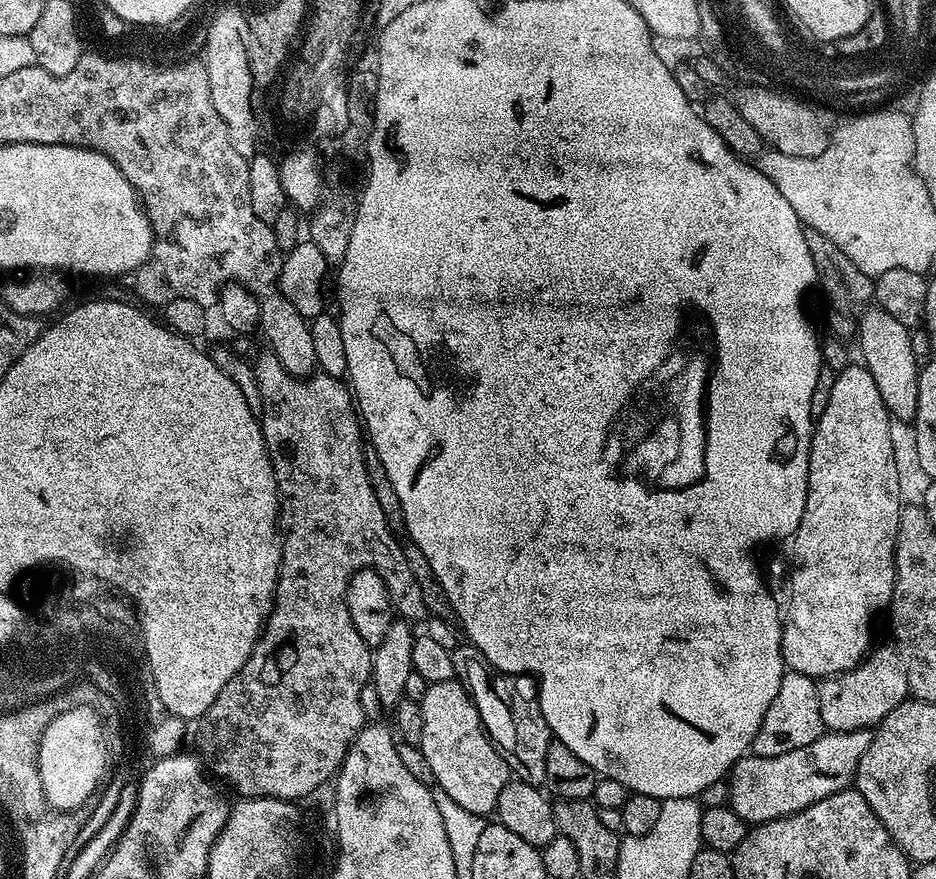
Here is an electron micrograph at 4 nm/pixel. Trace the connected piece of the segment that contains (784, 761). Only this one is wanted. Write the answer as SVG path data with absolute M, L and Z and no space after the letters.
M873 729L849 732L825 731L810 746L790 750L777 756L745 754L728 773L728 804L750 826L765 824L783 816L806 810L830 794L838 794L856 779L858 762L870 746Z

